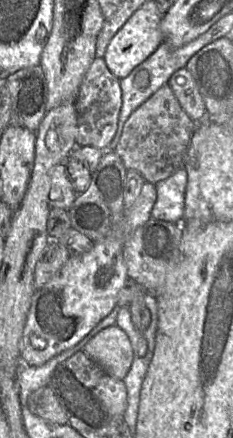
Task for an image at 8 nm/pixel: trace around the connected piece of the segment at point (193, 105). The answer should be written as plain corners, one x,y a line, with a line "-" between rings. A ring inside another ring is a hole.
185,67
177,70
167,83
173,90
183,110
196,123
207,116
205,102
190,71

